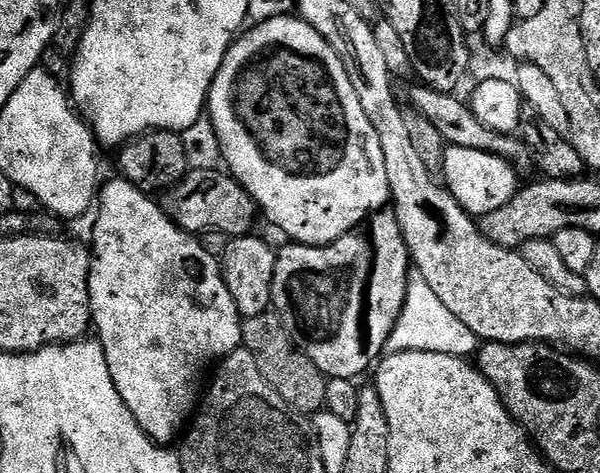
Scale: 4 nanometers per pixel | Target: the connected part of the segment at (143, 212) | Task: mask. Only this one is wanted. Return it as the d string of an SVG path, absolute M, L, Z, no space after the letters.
M116 179L106 185L107 182L102 186L101 196L97 201L99 218L95 221L95 245L93 244L91 274L89 275L93 329L94 332L99 332L96 333L97 339L105 351L105 359L109 363L109 375L113 379L121 399L125 399L125 407L129 407L129 411L133 411L133 419L137 419L141 431L145 431L145 435L150 441L155 442L156 445L167 447L172 444L170 441L175 436L177 436L176 438L180 436L181 430L192 420L193 414L200 404L201 394L205 389L205 378L208 376L209 370L220 359L228 357L233 350L242 346L243 321L237 311L237 303L233 303L233 295L229 295L229 287L225 287L223 282L220 262L213 255L209 255L209 251L205 251L205 247L201 247L198 236L179 228L170 216L163 212L162 204L158 200L152 199L137 187L133 187L133 183Z

